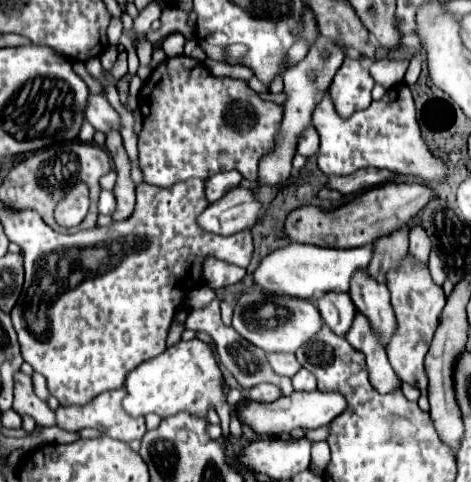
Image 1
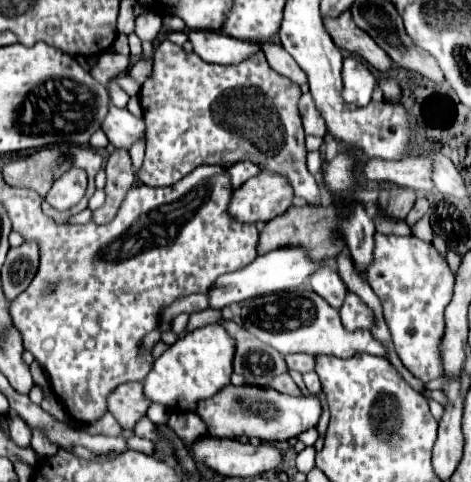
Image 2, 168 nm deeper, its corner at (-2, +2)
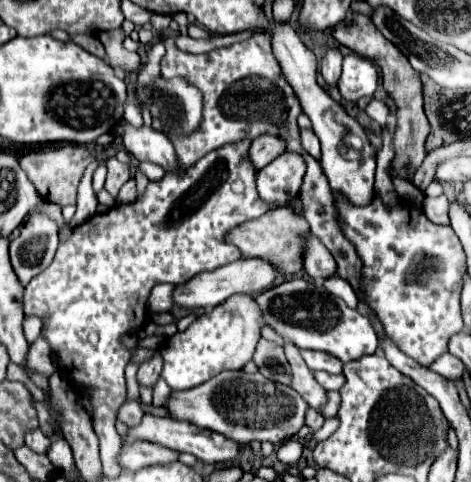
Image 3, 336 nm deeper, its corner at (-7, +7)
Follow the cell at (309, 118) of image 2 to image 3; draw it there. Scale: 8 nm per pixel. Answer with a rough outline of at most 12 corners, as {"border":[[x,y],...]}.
{"border":[[328,49],[320,73],[328,87],[338,85],[342,55]]}

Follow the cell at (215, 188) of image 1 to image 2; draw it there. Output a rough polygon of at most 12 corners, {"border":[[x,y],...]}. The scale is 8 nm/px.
{"border":[[251,162],[229,168],[233,188],[239,188],[261,170]]}

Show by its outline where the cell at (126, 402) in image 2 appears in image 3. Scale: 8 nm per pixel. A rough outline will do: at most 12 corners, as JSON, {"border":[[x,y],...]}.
{"border":[[160,355],[140,365],[138,385],[156,385],[162,369]]}

